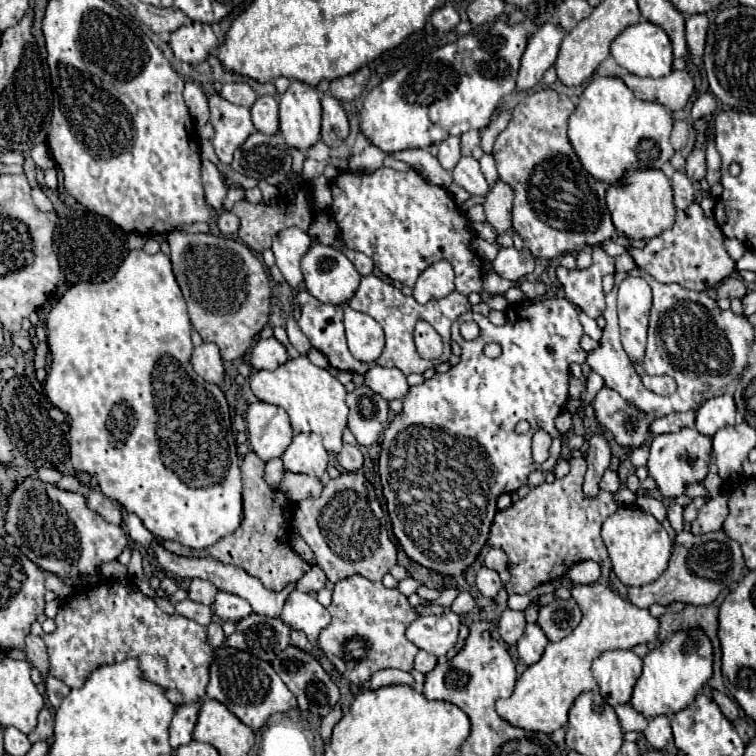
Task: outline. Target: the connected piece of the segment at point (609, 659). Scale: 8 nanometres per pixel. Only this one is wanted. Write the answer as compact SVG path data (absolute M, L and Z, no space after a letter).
M606 651L594 659L592 673L600 685L600 695L612 707L618 707L630 701L642 673L642 659L634 651Z

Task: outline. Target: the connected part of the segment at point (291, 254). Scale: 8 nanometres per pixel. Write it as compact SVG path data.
M288 227L280 231L272 243L276 265L286 277L290 287L298 287L302 283L300 259L310 249L310 245L312 245L312 239L308 237L308 233L300 231L298 227Z

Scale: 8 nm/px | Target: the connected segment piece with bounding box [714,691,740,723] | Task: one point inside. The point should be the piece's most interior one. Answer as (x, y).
(727, 706)

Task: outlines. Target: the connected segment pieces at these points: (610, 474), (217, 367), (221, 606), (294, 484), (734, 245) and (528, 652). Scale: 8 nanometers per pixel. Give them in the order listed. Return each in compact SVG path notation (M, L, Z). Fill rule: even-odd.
M608 469L604 475L602 475L602 481L600 481L600 489L604 491L610 491L610 493L616 493L620 489L620 479L616 475L616 471Z
M202 343L192 353L192 367L194 371L206 379L206 383L220 383L224 379L224 367L218 353L218 347L214 343Z
M218 591L216 601L214 601L214 613L216 613L216 617L220 621L238 623L240 619L244 619L246 615L252 613L252 607L250 607L250 603L246 599L238 597L238 595Z
M286 473L280 489L288 495L290 501L298 503L302 499L310 499L310 497L318 497L324 489L322 481L318 477L312 475L296 475L296 473Z
M724 239L724 247L726 247L726 251L728 251L728 255L736 261L736 259L740 259L742 255L744 255L744 251L746 251L746 245L742 243L742 241L738 241L738 239Z
M532 623L532 625L526 625L526 631L520 637L520 641L518 641L516 647L518 647L520 659L526 665L534 665L542 657L546 645L548 645L548 639L546 639L544 631L536 623Z

